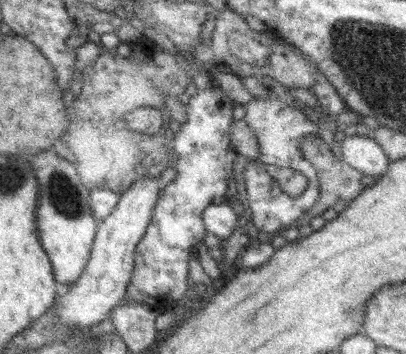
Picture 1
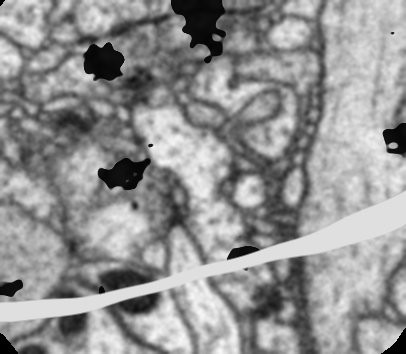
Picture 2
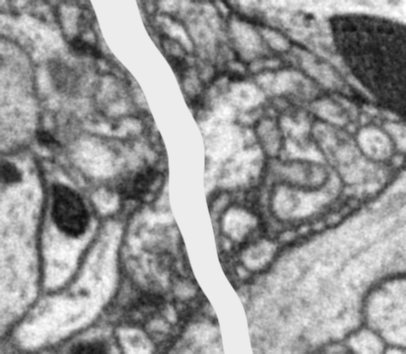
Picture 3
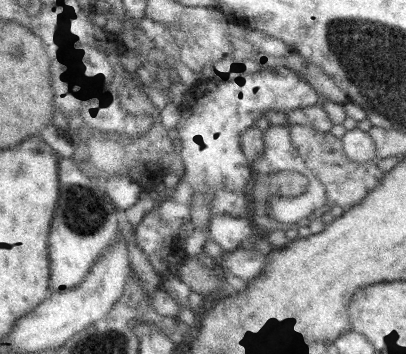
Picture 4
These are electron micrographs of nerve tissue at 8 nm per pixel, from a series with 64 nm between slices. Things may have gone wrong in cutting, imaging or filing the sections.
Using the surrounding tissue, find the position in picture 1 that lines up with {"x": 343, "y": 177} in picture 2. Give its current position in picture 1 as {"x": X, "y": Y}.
{"x": 291, "y": 290}

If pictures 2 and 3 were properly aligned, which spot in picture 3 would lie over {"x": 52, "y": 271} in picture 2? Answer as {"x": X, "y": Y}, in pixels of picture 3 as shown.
{"x": 13, "y": 142}

